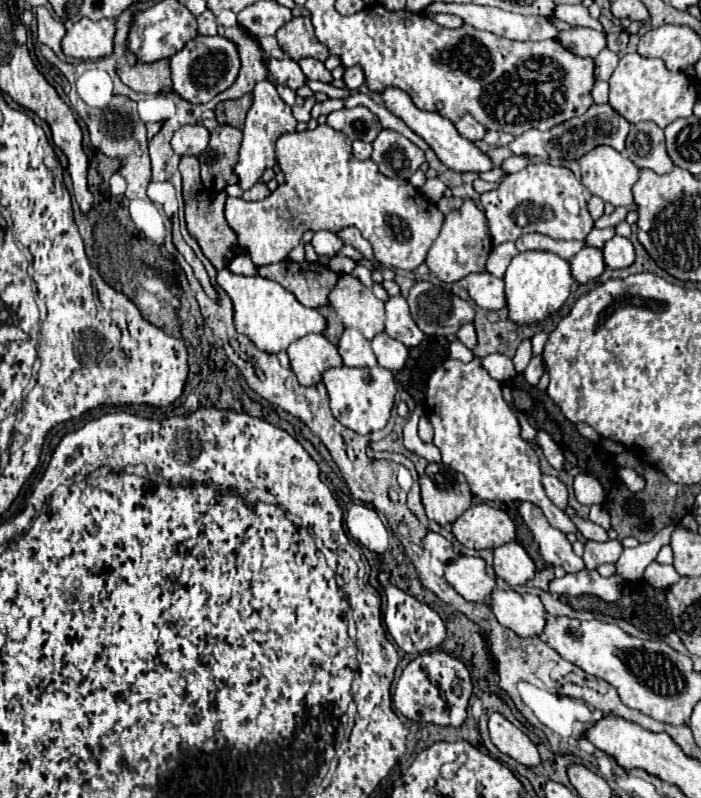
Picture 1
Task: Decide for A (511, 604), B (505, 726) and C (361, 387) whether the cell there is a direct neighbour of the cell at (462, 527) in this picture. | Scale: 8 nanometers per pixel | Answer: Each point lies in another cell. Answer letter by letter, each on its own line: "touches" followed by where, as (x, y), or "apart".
A: apart
B: apart
C: apart

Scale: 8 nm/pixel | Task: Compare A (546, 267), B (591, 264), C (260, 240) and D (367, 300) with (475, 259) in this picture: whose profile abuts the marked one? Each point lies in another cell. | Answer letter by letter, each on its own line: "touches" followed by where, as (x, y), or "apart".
A: apart
B: apart
C: touches (435, 238)
D: apart

